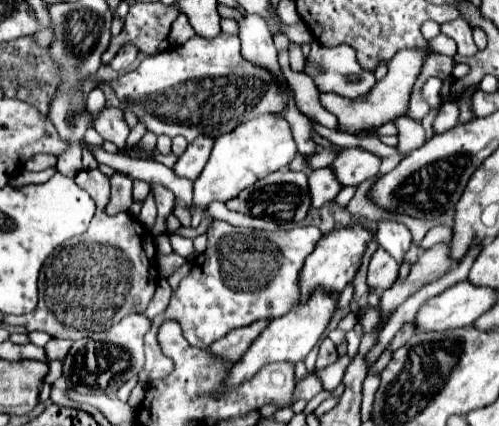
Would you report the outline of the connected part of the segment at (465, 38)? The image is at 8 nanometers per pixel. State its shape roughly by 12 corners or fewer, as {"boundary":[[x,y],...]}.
{"boundary":[[465,19],[441,25],[457,41],[459,55],[475,55],[473,29]]}

